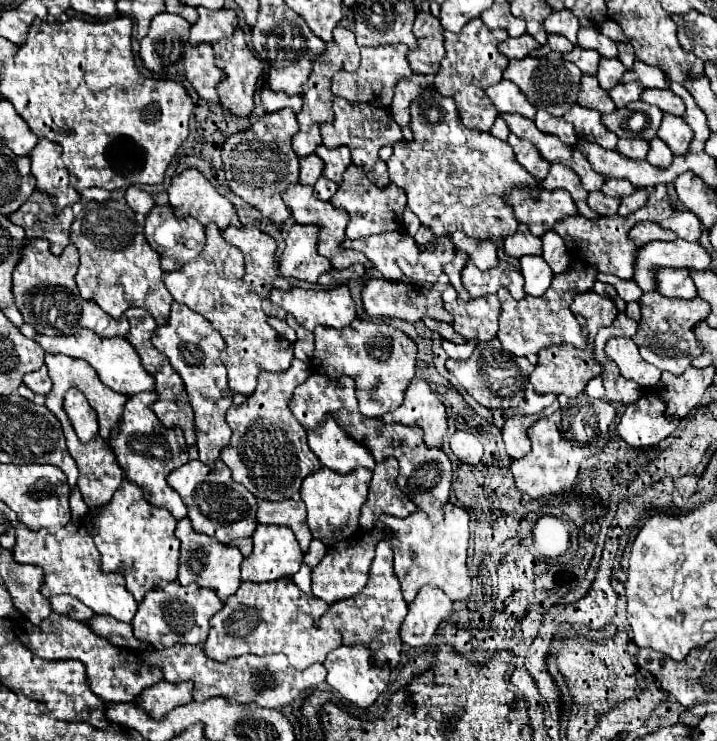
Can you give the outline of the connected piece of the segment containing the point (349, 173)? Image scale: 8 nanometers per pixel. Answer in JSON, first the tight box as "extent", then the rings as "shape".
{"extent":[331,164,407,240],"shape":[[[351,164],[345,170],[343,182],[339,184],[339,190],[335,192],[335,196],[331,198],[331,204],[335,208],[343,208],[349,212],[347,238],[351,238],[351,240],[371,236],[371,234],[385,234],[385,232],[393,232],[393,230],[403,230],[403,210],[407,204],[403,190],[399,186],[395,186],[393,182],[385,188],[373,186],[367,180],[367,176],[363,174],[363,170],[355,164]]]}

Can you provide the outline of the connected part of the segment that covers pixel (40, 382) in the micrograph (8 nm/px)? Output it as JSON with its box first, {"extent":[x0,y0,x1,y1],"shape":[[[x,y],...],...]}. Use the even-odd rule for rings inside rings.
{"extent":[23,366,51,394],"shape":[[[41,366],[37,372],[31,372],[31,374],[25,374],[23,376],[23,384],[27,388],[31,388],[35,394],[47,394],[51,390],[51,378],[47,374],[47,368]]]}

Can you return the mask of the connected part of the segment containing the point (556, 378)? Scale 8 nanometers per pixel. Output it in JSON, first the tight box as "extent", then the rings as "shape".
{"extent":[529,346,603,398],"shape":[[[551,346],[543,352],[539,352],[539,362],[535,366],[535,370],[529,376],[529,382],[533,384],[537,394],[555,394],[561,396],[565,394],[567,398],[575,398],[579,396],[587,382],[595,376],[599,376],[603,372],[603,368],[593,360],[593,346],[591,348],[573,348],[573,346]]]}

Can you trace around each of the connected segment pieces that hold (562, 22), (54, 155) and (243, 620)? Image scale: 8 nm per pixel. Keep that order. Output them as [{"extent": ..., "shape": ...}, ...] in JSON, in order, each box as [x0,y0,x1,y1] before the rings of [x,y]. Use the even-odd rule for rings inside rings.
[{"extent":[543,10,579,44],"shape":[[[561,10],[561,12],[553,12],[545,22],[543,22],[545,30],[549,34],[563,34],[567,36],[573,44],[577,44],[577,30],[579,30],[579,18],[575,18],[575,14],[571,14],[571,10]]]},{"extent":[31,138,79,210],"shape":[[[43,138],[31,150],[31,172],[37,178],[37,190],[57,198],[57,210],[71,206],[79,200],[79,192],[69,184],[69,172],[63,166],[55,142]]]},{"extent":[205,580,341,664],"shape":[[[275,580],[275,582],[241,582],[239,590],[227,598],[223,610],[211,618],[211,630],[209,638],[205,642],[205,654],[211,660],[217,662],[227,662],[233,656],[243,656],[243,654],[287,654],[287,656],[297,656],[301,658],[301,664],[315,664],[323,662],[327,652],[335,650],[341,646],[341,634],[335,630],[323,630],[317,626],[317,620],[329,610],[329,604],[303,594],[291,580]]]}]

